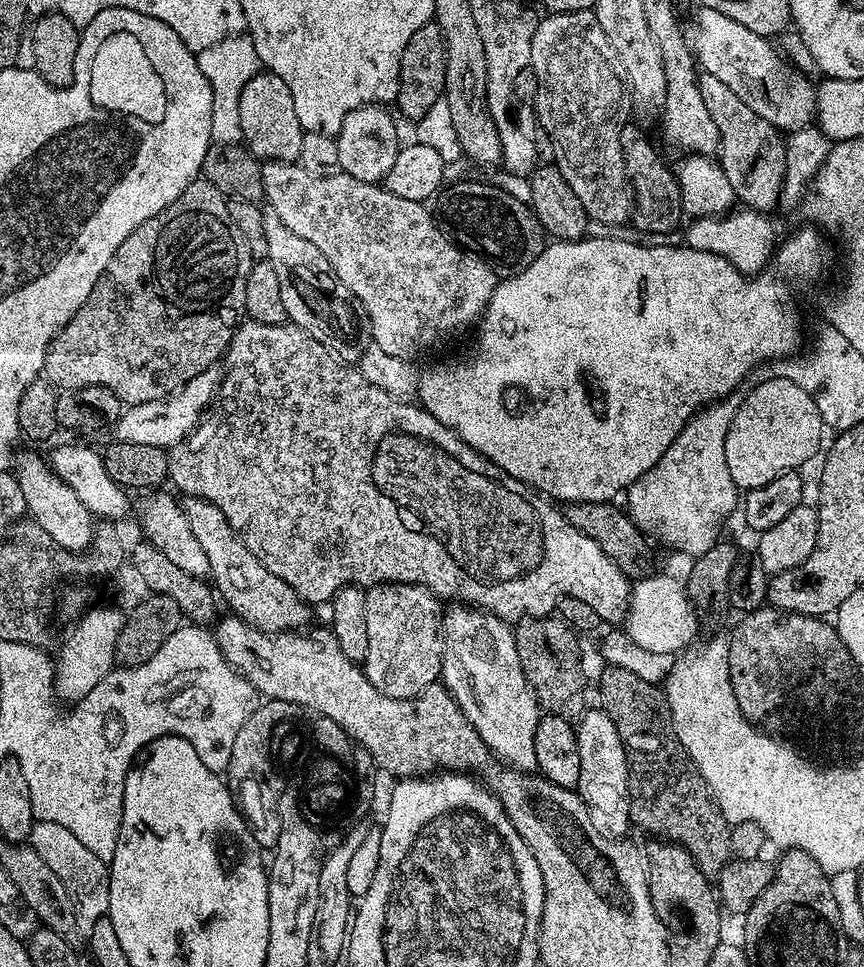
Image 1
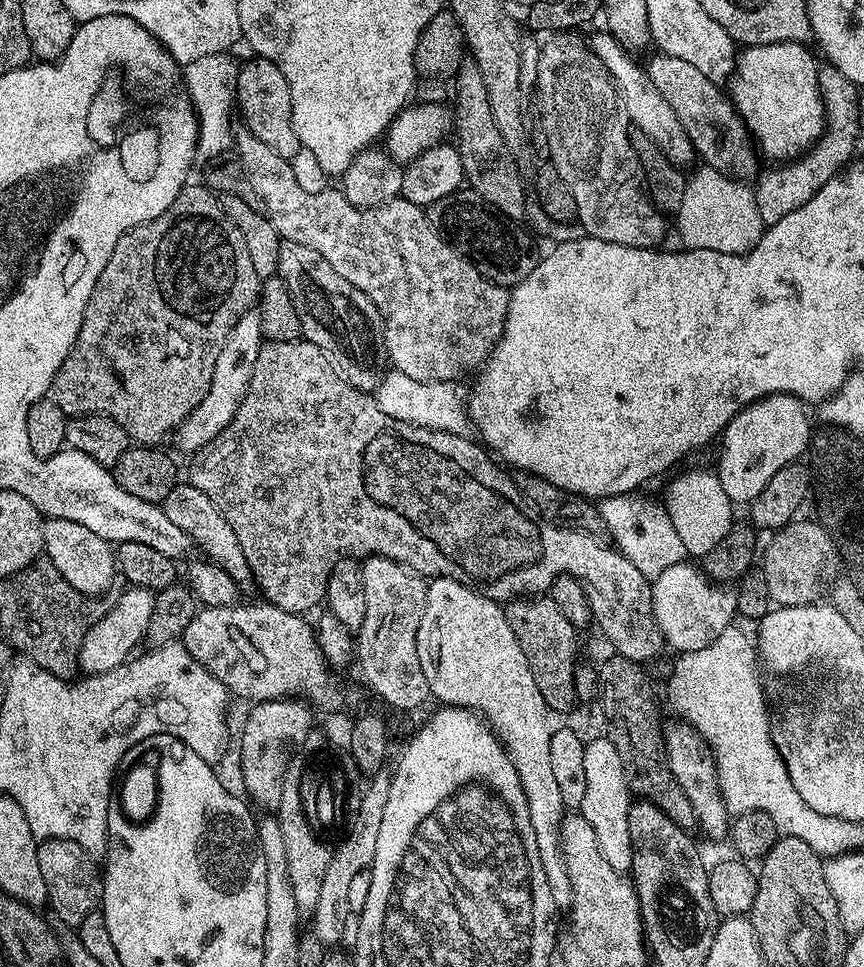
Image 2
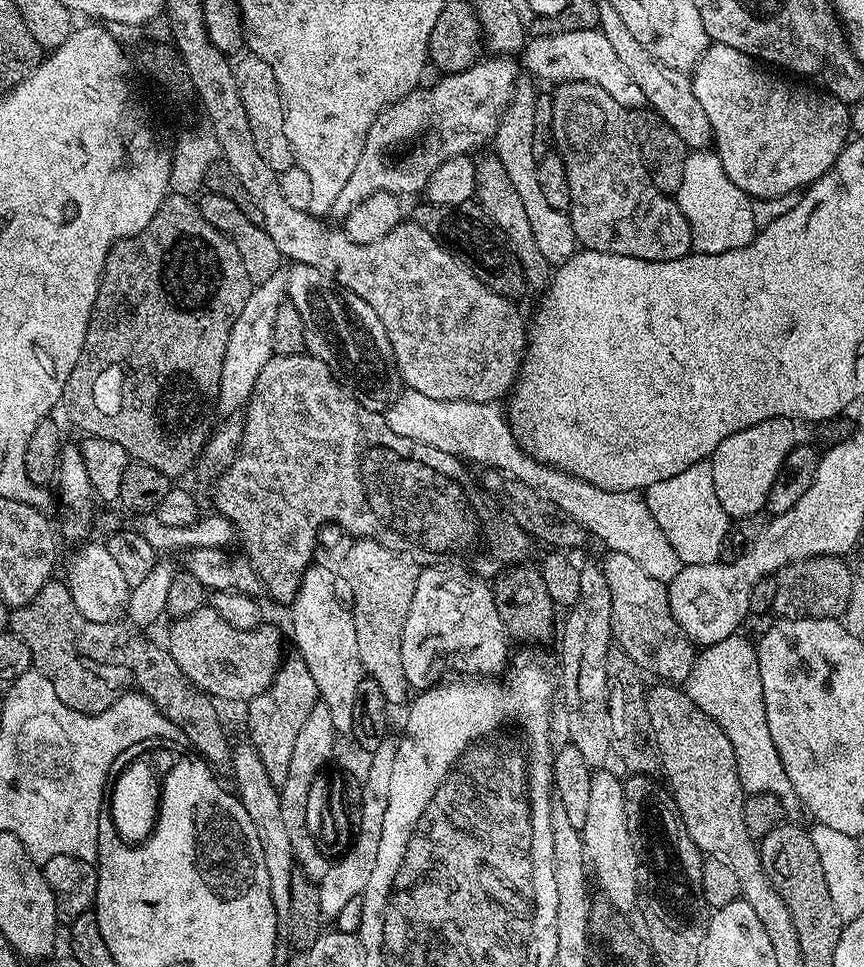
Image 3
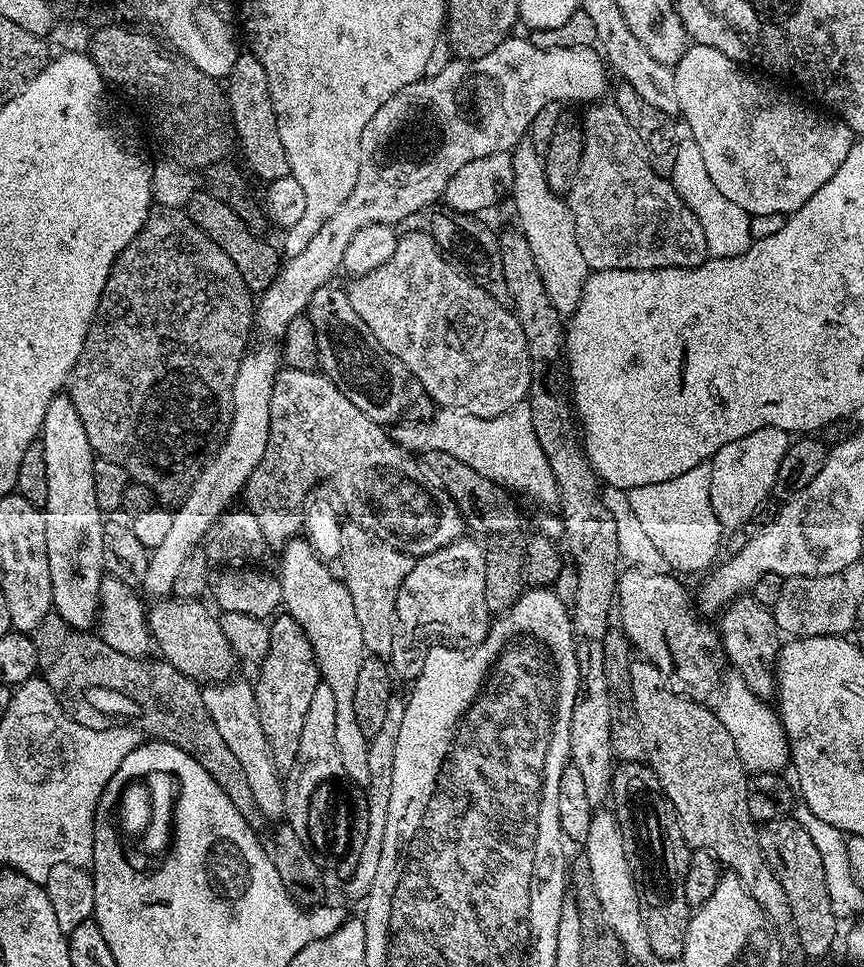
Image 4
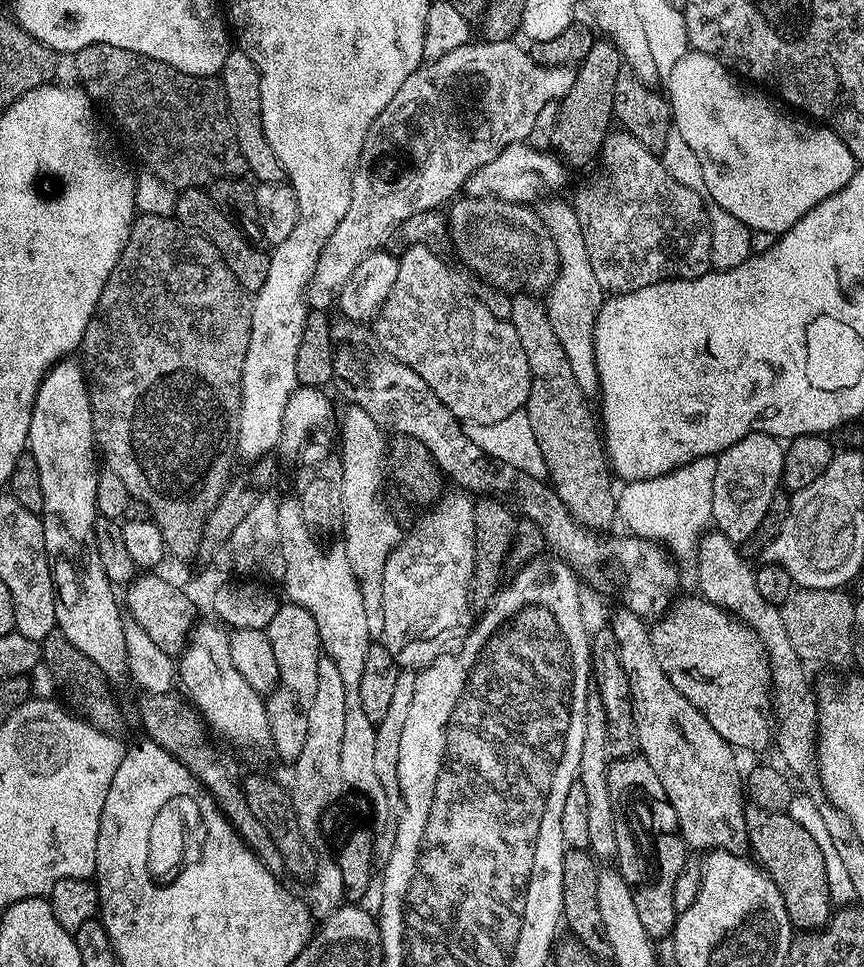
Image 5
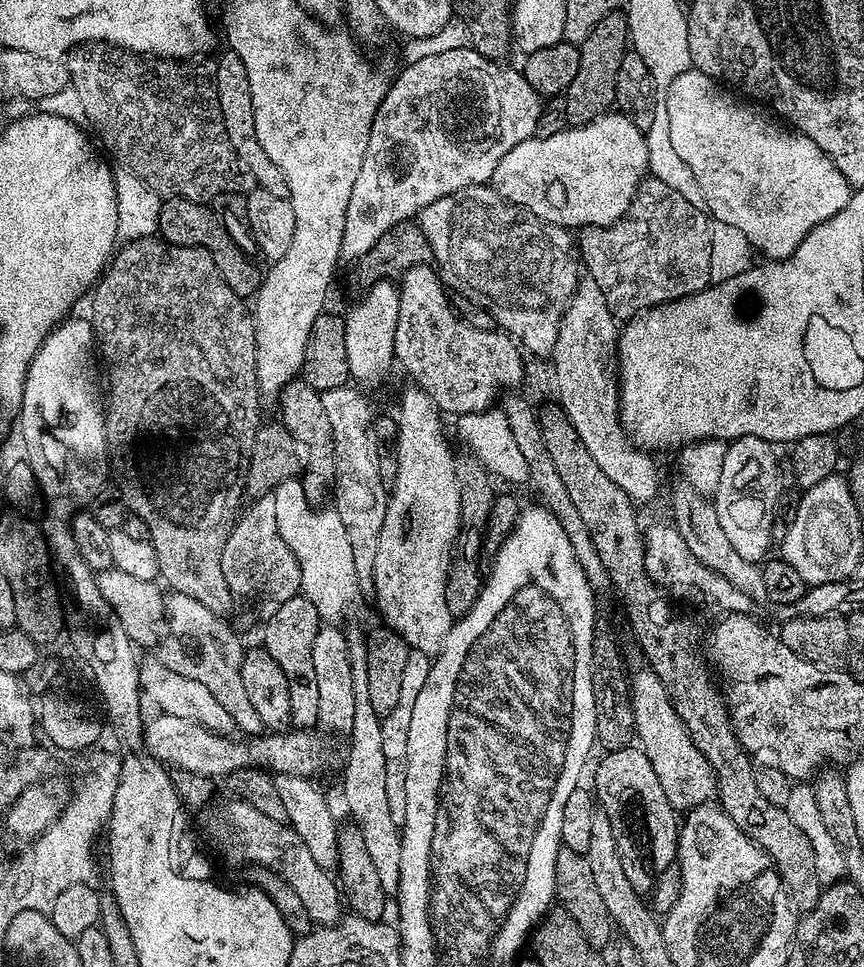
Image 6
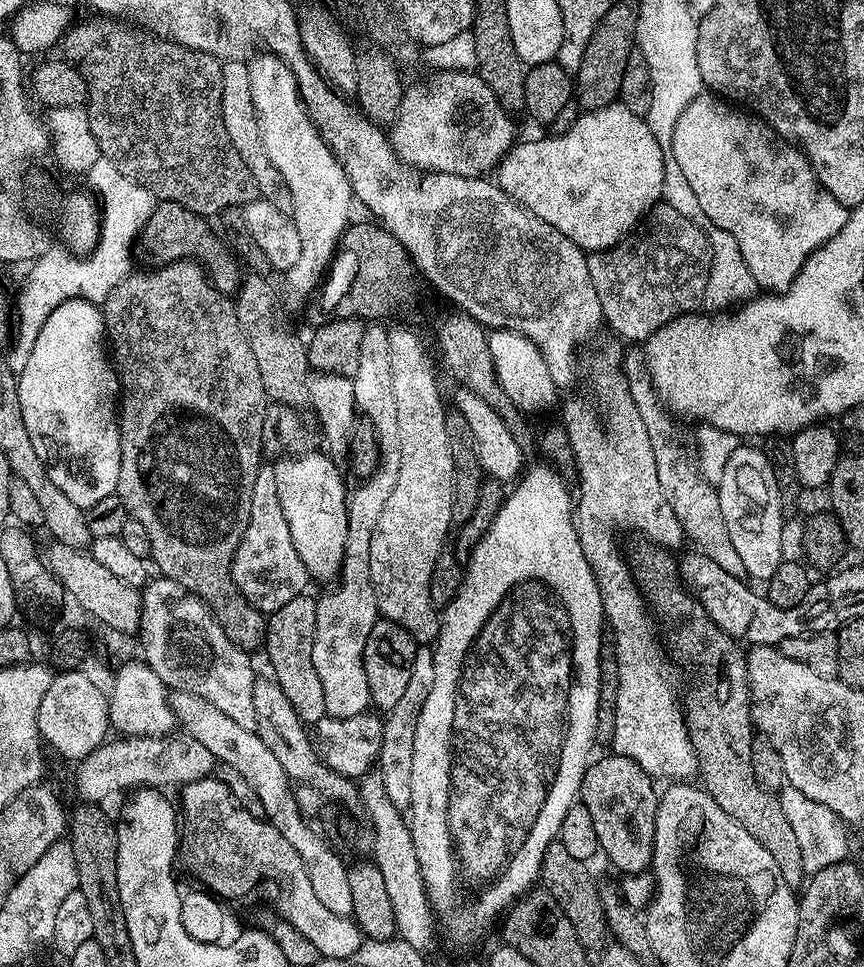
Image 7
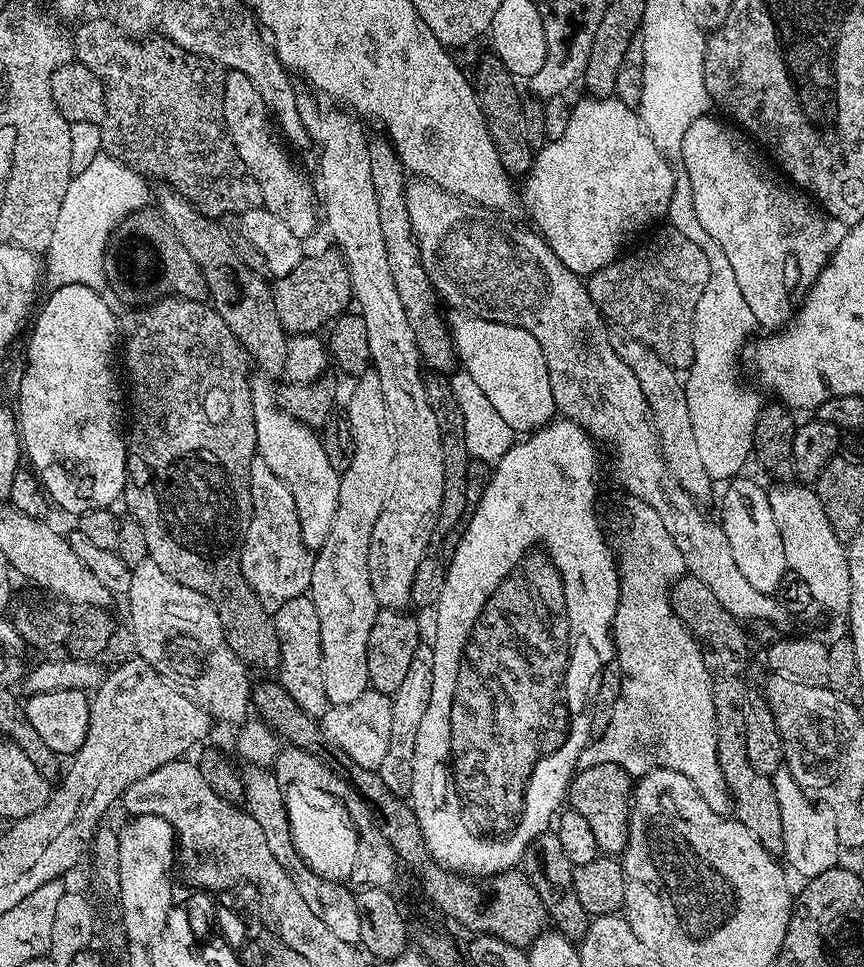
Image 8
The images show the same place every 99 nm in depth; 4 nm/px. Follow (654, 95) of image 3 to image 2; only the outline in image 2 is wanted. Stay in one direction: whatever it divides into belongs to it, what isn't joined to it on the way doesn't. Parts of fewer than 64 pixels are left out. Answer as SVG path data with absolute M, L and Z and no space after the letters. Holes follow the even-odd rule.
M656 54L652 61L647 61L646 67L650 82L654 82L658 94L670 102L670 110L678 114L678 122L682 122L692 139L692 148L707 167L717 168L733 178L749 178L755 174L758 152L754 141L717 81L690 66L690 62L663 54Z

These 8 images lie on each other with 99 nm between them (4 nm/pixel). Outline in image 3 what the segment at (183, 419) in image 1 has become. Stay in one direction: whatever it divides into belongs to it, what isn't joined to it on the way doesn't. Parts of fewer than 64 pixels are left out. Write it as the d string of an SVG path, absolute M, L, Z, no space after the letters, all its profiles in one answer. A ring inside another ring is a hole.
M279 271L274 274L274 278L266 278L266 282L255 285L250 298L246 298L246 306L242 306L242 314L238 314L226 342L220 390L216 395L216 406L221 417L231 417L239 408L241 411L247 405L254 390L254 382L258 382L258 374L262 374L262 366L270 362L274 354L274 318L278 318L278 306L285 303L287 290L288 277Z

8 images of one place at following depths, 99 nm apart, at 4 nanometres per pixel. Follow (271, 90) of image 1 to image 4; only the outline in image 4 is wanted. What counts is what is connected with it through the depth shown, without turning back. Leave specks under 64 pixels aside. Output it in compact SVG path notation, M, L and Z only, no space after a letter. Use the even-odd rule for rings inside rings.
M241 51L234 62L234 70L230 70L226 78L226 107L238 146L244 150L244 158L253 172L251 175L256 175L261 182L290 175L286 146L282 146L282 138L278 138L276 115L270 102L270 82L266 78L262 62L258 62L258 58L253 56L251 51Z

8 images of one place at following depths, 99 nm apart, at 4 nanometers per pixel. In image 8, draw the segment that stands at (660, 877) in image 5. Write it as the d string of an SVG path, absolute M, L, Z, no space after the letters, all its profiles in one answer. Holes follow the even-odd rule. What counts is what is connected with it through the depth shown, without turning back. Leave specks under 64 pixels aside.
M603 764L579 769L573 775L568 786L566 804L571 811L582 814L594 834L594 842L598 842L600 852L604 854L620 854L628 844L628 827L632 817L634 799L634 777L622 766Z

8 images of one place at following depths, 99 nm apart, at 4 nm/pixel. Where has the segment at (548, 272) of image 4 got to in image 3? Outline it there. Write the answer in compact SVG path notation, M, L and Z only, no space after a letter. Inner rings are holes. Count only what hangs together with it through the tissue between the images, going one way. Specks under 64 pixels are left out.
M513 87L512 102L500 114L500 121L496 127L494 137L494 154L502 162L502 166L506 166L506 174L510 174L510 182L514 185L514 190L518 190L518 198L522 202L523 208L526 210L526 219L530 222L530 231L534 234L534 242L538 242L538 250L542 250L542 258L548 260L549 265L559 266L566 263L572 255L578 250L576 235L572 229L572 221L568 212L559 212L554 210L554 206L550 206L550 202L546 202L546 198L542 195L542 186L538 186L538 170L536 169L536 161L533 153L533 139L538 131L538 113L536 109L536 100L538 92L532 88Z

